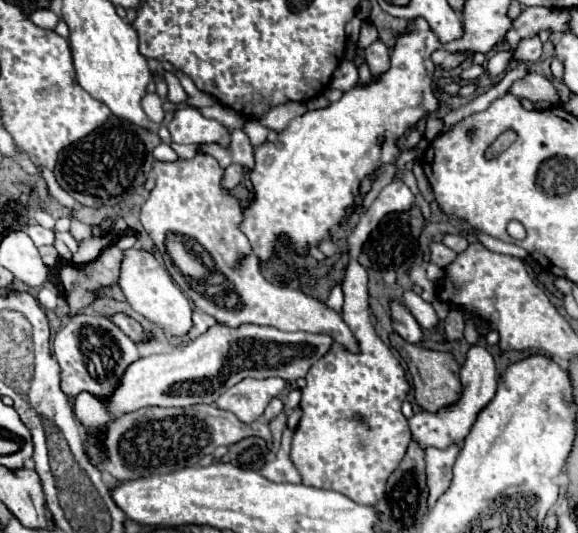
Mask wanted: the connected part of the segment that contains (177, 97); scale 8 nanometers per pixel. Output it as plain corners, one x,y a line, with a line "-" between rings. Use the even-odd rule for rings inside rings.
155,70
155,76
163,78
163,80
167,82
167,86
169,86
169,100
171,100
171,102
181,104
183,100
187,99
187,94
185,93
185,90
181,88
181,84
179,84
179,80
177,80
175,74
165,72
165,70

